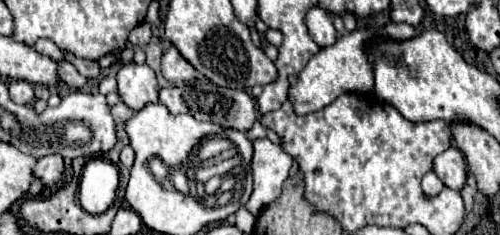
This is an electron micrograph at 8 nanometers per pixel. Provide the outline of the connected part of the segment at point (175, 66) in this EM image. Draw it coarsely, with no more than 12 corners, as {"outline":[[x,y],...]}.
{"outline":[[172,45],[162,55],[162,75],[170,83],[186,83],[196,69]]}

